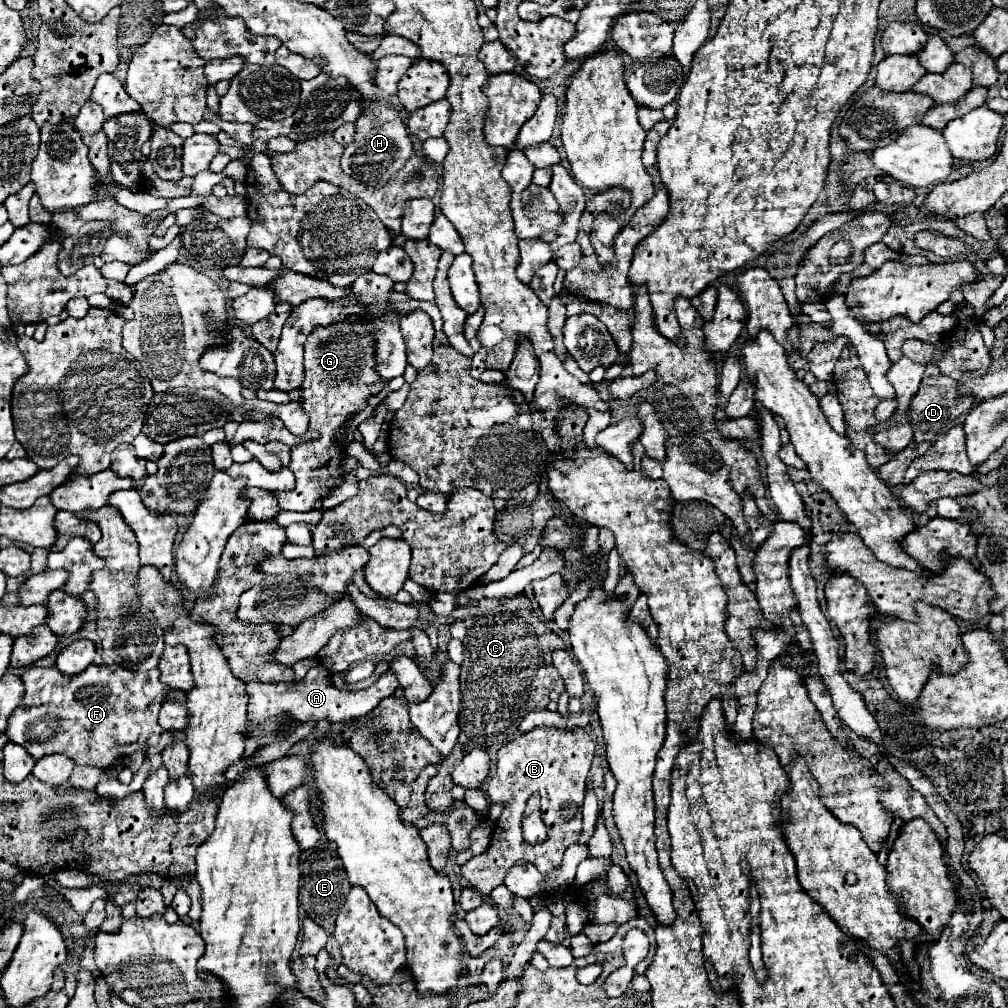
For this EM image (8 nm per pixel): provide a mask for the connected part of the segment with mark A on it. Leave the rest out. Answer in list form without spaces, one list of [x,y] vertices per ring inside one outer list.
[[[318,664],[308,670],[306,678],[300,684],[262,684],[262,682],[246,684],[246,694],[250,698],[247,719],[258,724],[258,722],[264,722],[266,718],[288,714],[288,716],[296,718],[298,722],[328,720],[330,724],[334,724],[334,722],[352,720],[352,718],[360,718],[360,716],[368,714],[370,710],[374,710],[380,704],[382,698],[392,696],[398,688],[400,688],[400,684],[396,680],[396,674],[392,670],[388,670],[366,690],[358,690],[358,692],[338,690],[332,682],[330,672]]]

